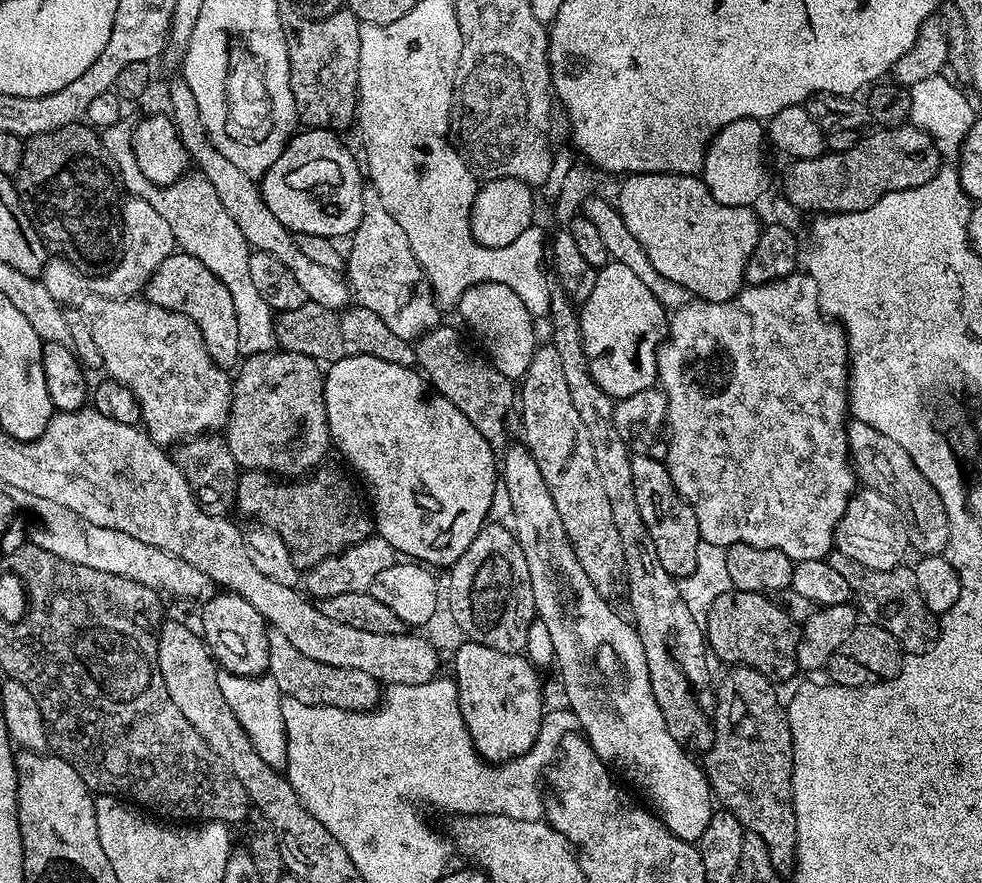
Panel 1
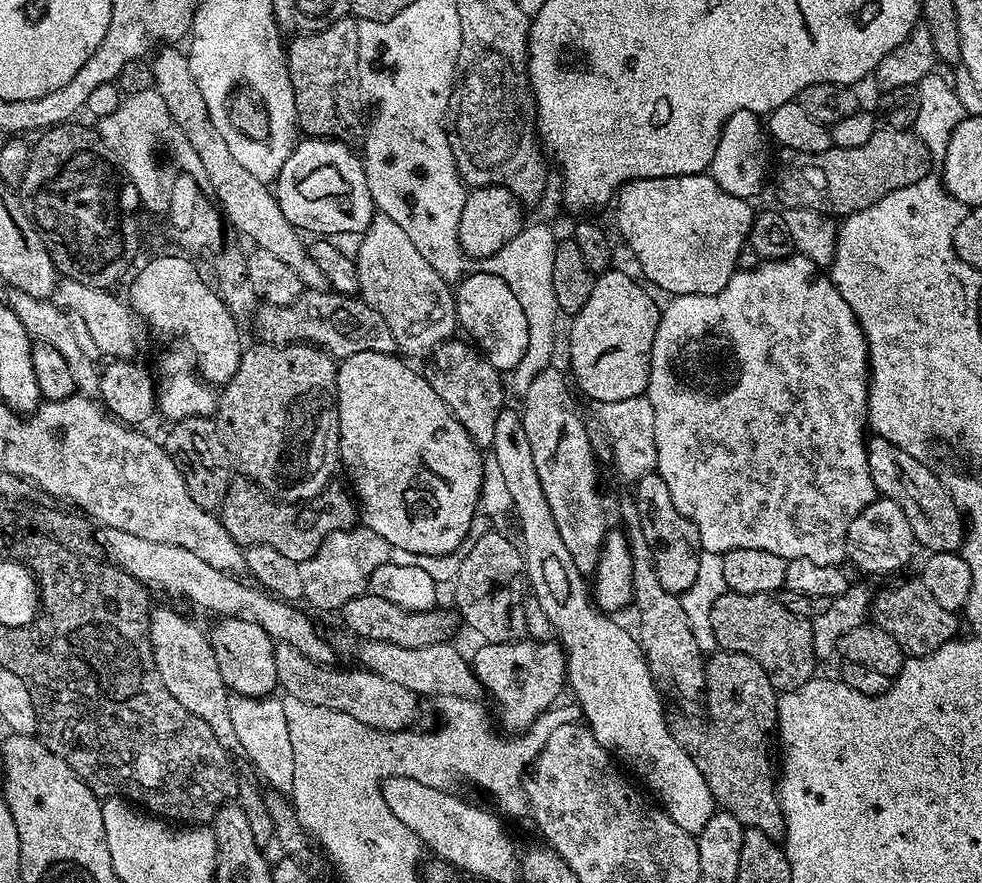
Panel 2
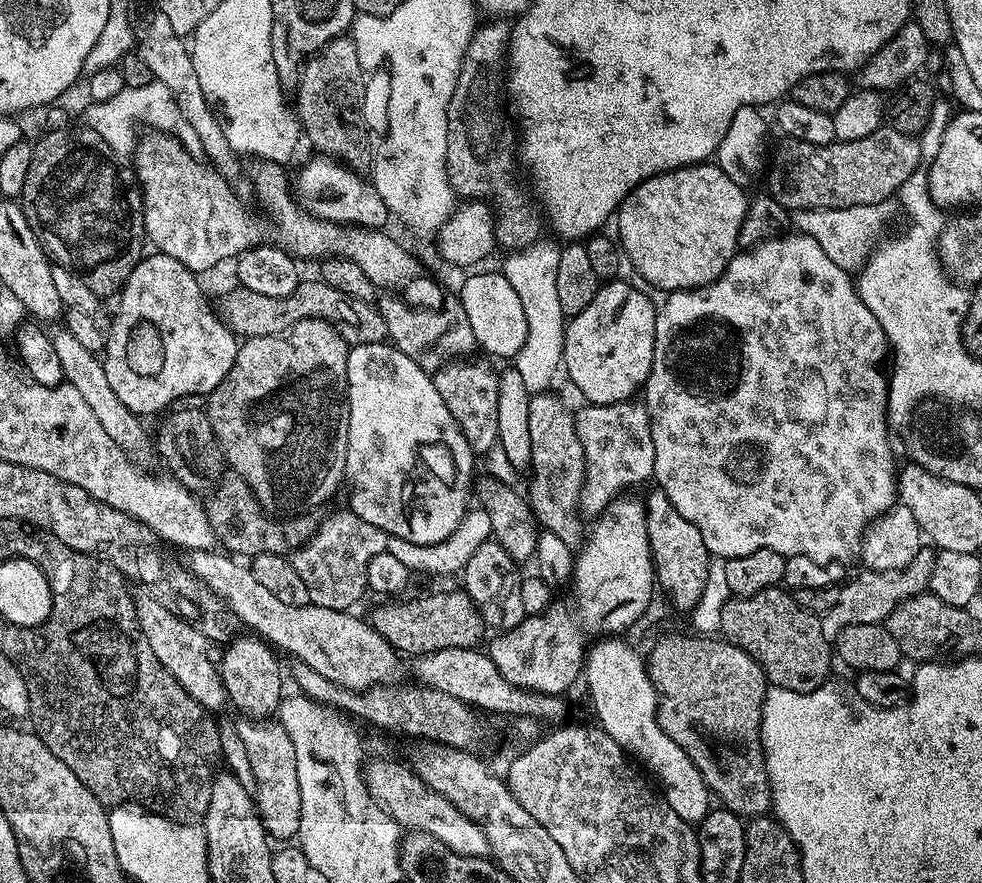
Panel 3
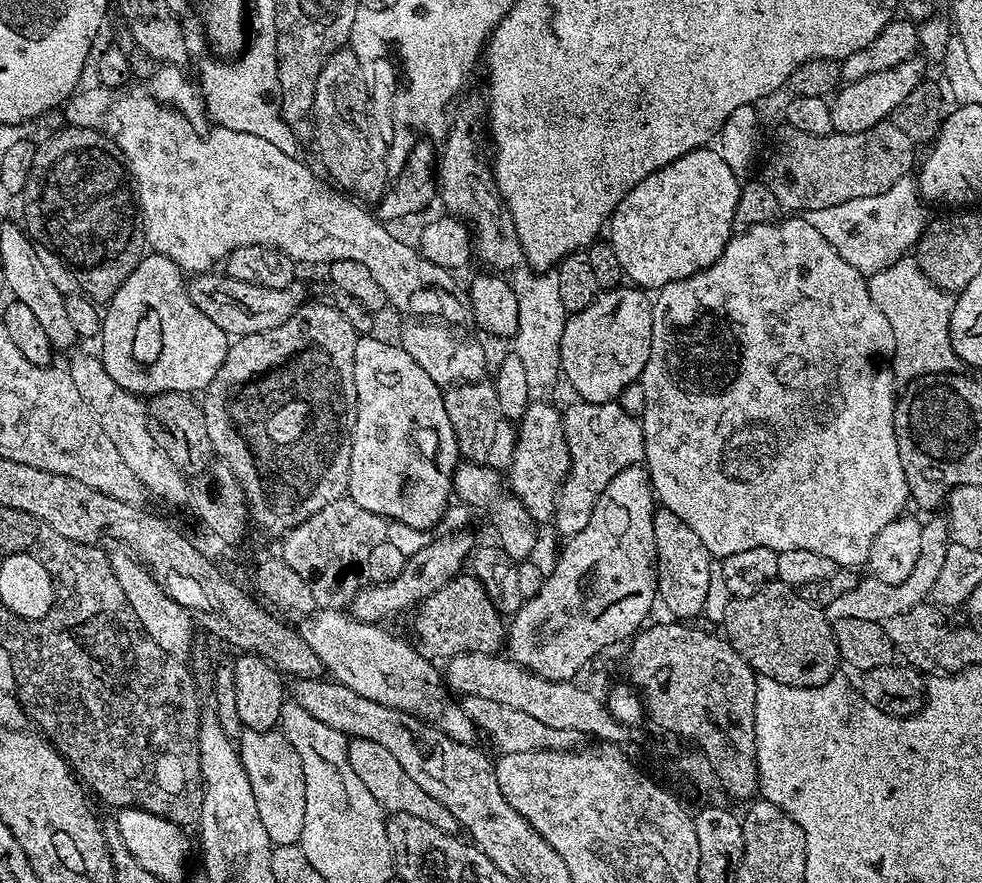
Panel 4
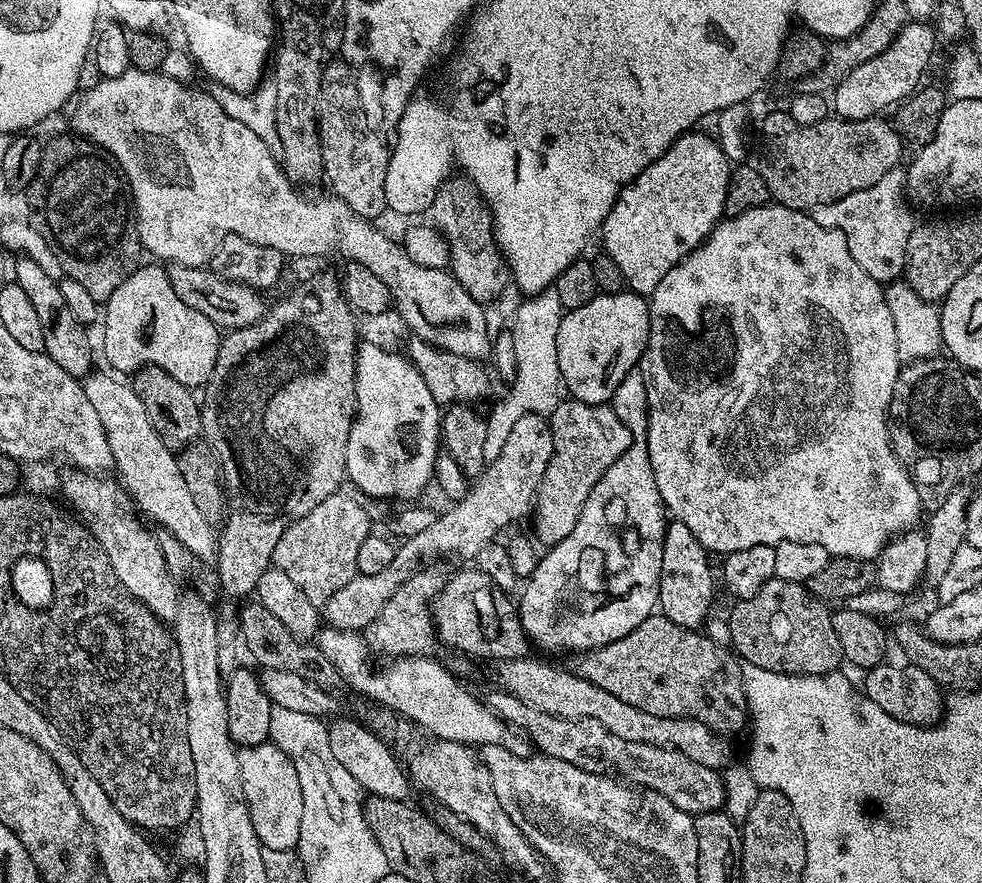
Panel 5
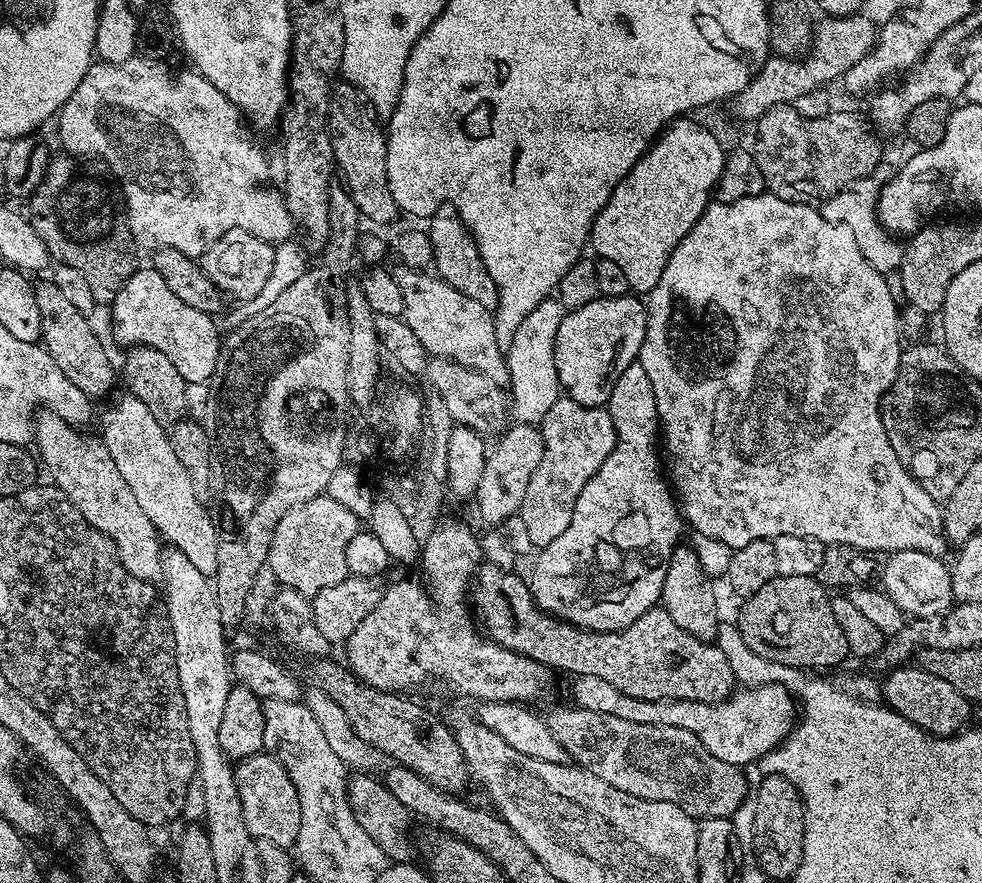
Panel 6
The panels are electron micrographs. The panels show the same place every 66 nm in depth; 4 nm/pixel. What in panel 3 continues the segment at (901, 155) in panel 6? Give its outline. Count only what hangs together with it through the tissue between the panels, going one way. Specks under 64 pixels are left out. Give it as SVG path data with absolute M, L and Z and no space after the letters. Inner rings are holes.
M889 201L872 203L866 206L850 206L842 208L795 208L790 214L790 224L795 231L812 237L825 251L835 265L850 271L859 269L877 242L880 233L891 218L895 205Z

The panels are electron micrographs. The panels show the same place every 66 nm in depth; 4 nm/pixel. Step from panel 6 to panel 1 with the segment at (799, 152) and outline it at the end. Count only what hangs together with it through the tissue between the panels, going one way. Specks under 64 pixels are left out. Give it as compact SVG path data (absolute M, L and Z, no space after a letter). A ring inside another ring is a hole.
M911 123L902 124L899 128L881 127L880 132L872 132L868 137L857 139L856 145L850 150L833 152L828 150L824 155L805 160L793 159L788 165L788 173L784 176L782 183L783 196L804 214L831 214L833 212L861 212L878 198L882 198L891 192L898 190L910 190L914 186L922 186L930 182L934 174L938 174L942 163L941 149L937 147L931 131Z

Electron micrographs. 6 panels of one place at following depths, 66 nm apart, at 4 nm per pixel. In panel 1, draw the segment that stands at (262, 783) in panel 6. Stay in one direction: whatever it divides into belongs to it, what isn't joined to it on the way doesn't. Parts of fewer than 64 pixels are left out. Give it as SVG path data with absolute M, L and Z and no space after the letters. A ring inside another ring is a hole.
M218 671L218 686L222 690L222 698L226 698L226 706L234 710L234 718L246 730L246 738L254 746L258 758L271 768L284 770L288 767L288 743L286 742L286 722L282 722L282 695L275 685L274 678L263 676L239 676L229 672Z

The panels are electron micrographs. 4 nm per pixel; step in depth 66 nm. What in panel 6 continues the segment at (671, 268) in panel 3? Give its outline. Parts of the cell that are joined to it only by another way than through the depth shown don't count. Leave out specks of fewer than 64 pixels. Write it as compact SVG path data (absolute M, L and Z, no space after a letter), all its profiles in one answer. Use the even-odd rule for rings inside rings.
M677 118L664 129L655 141L648 146L644 157L626 174L626 178L610 194L606 206L594 218L590 248L602 260L615 262L626 274L629 289L636 294L647 294L658 286L658 278L662 278L662 270L666 270L666 262L670 262L670 254L690 234L694 222L702 218L704 209L713 199L716 184L724 169L726 148L708 128L695 124L692 118Z

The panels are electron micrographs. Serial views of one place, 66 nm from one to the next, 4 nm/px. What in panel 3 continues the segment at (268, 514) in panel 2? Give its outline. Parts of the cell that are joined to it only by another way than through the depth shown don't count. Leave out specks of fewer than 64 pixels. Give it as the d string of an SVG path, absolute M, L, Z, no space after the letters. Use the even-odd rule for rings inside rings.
M231 470L225 471L216 483L214 491L207 497L206 511L217 541L221 545L224 543L229 548L225 548L229 553L240 558L251 558L262 554L288 556L307 543L315 534L318 525L317 517L312 517L315 516L312 514L300 514L295 518L285 519L288 520L285 524L280 518L265 518L266 513L257 502L250 486Z

